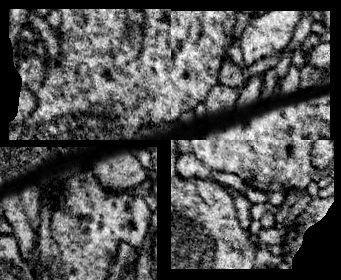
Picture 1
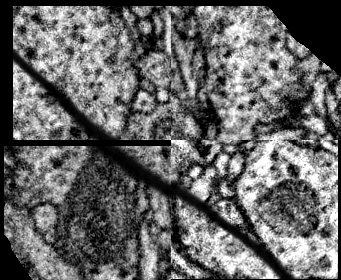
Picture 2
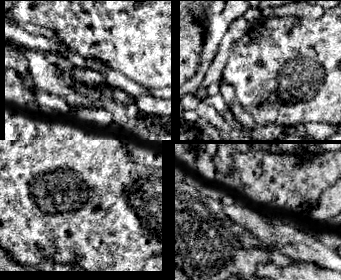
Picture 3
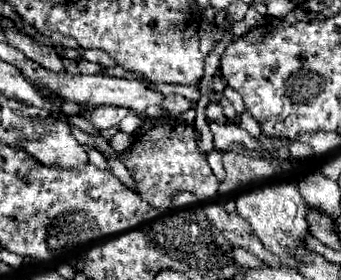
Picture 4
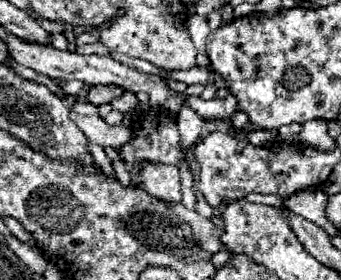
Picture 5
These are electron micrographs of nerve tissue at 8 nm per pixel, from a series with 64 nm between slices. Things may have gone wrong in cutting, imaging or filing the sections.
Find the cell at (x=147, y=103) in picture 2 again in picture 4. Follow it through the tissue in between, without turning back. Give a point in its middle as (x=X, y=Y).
(x=121, y=140)

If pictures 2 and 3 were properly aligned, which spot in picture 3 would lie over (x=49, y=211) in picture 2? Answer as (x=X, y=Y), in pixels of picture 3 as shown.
(x=154, y=266)

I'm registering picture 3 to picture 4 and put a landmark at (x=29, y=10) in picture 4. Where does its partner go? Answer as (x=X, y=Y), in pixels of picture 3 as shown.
(x=23, y=8)

